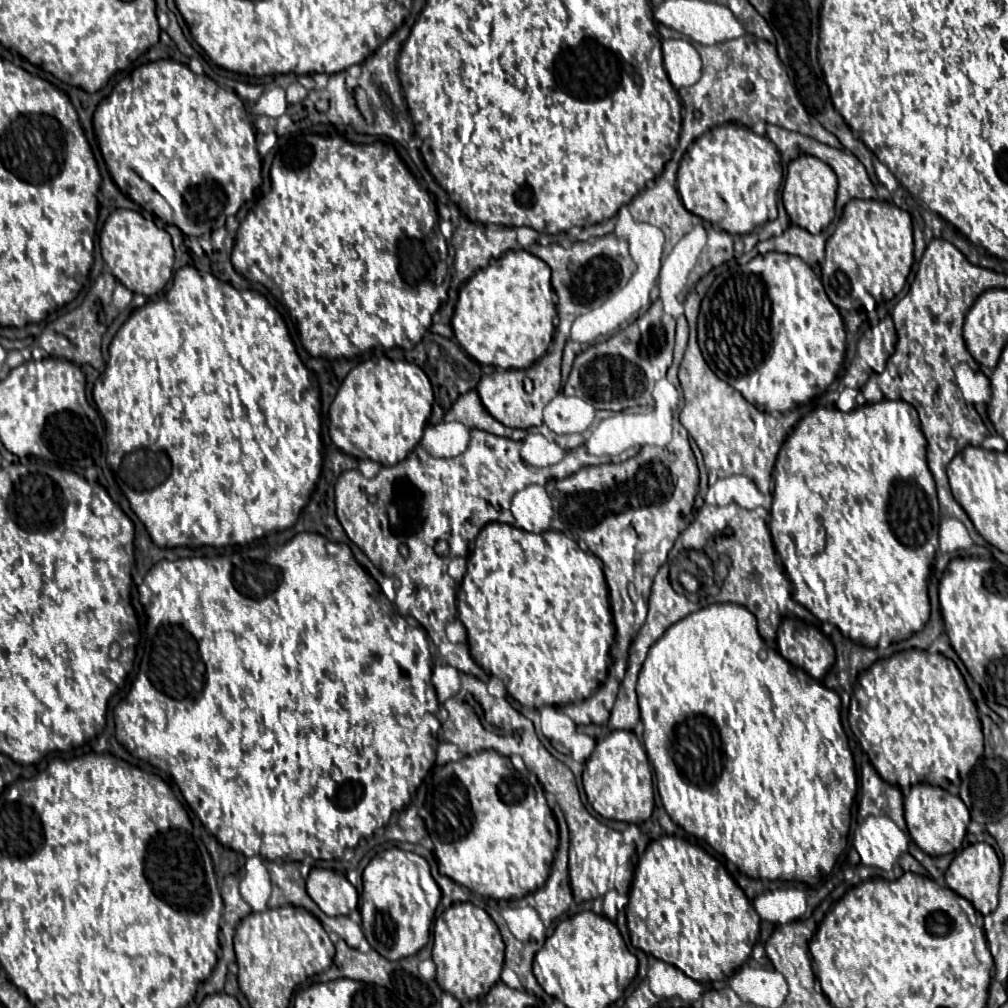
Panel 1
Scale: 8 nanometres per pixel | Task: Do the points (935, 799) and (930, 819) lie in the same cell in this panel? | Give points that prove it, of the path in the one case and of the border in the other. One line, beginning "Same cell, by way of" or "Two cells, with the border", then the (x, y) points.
Same cell, by way of (931, 808)

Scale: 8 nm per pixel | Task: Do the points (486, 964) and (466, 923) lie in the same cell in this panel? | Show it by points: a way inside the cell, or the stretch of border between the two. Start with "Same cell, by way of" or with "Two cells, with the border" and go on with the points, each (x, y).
Same cell, by way of (473, 952)

